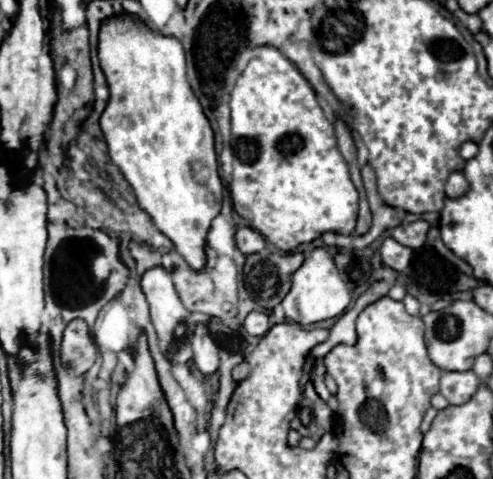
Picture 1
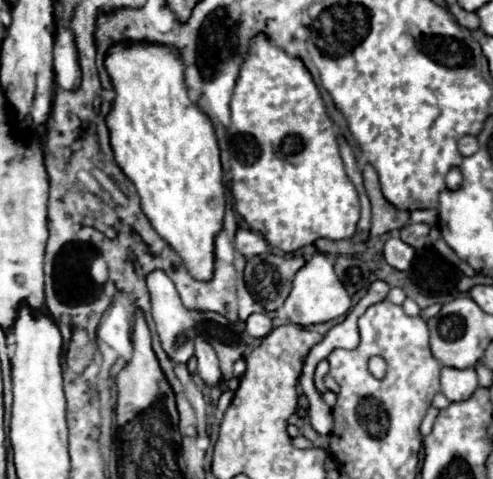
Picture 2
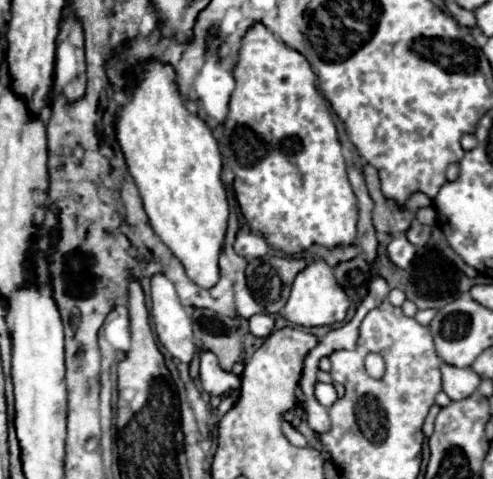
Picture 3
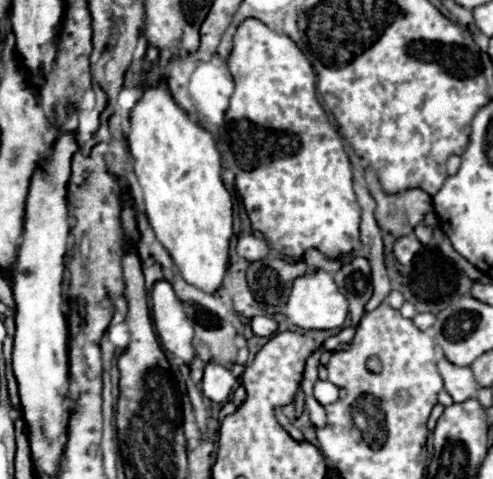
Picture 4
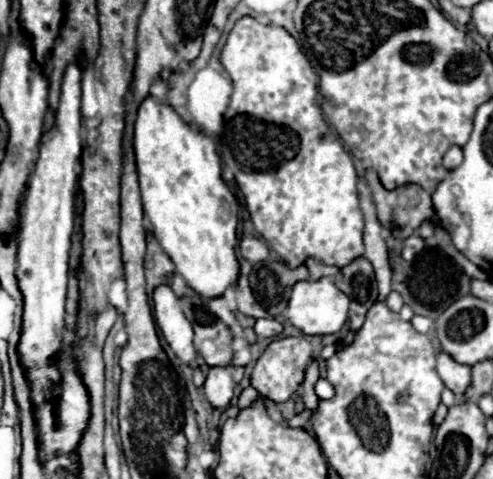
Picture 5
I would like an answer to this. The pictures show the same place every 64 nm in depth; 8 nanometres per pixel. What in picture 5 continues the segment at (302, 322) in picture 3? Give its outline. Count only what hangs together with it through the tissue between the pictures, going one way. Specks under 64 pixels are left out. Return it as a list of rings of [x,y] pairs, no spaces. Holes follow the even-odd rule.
[[[322,276],[320,280],[300,280],[294,284],[284,316],[304,334],[334,334],[344,326],[348,318],[348,306],[348,296],[336,288],[332,278]]]

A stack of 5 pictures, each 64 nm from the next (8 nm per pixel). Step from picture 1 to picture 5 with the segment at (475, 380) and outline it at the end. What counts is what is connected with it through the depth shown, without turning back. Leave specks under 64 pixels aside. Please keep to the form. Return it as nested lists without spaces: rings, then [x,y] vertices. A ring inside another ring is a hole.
[[[440,352],[436,370],[438,370],[444,386],[454,392],[456,400],[464,402],[464,392],[468,390],[468,384],[470,384],[470,368],[454,362],[446,352]]]

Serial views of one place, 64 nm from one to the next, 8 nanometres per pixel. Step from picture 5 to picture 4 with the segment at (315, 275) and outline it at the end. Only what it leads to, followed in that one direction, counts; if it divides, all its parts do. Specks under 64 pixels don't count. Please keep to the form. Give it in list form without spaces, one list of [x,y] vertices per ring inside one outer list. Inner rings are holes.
[[[314,248],[304,254],[304,260],[306,260],[310,272],[316,272],[316,270],[320,270],[320,268],[326,270],[326,272],[336,272],[336,260],[328,260],[322,252],[318,252],[318,250],[314,250]]]

